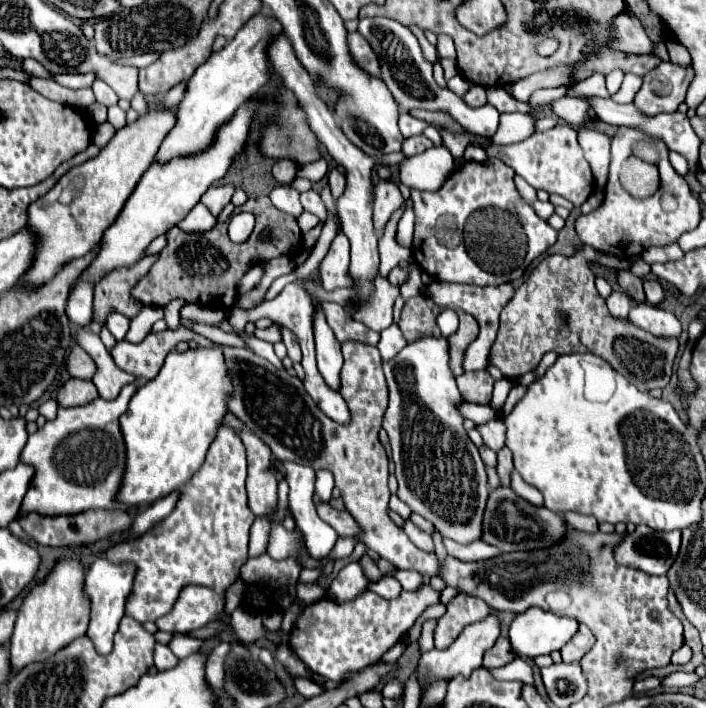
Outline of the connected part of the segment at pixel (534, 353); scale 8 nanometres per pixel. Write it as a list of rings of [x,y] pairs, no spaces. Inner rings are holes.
[[[585,247],[581,253],[575,253],[571,257],[549,255],[529,273],[529,277],[523,281],[523,285],[515,291],[515,297],[501,311],[501,325],[499,325],[497,339],[495,339],[495,343],[491,347],[491,353],[489,353],[491,365],[497,367],[503,373],[503,377],[507,377],[507,379],[521,377],[523,373],[537,367],[543,353],[555,351],[559,355],[565,355],[565,353],[593,353],[593,355],[599,355],[605,361],[609,361],[609,365],[615,371],[625,375],[629,381],[635,381],[635,387],[641,389],[641,391],[649,391],[649,389],[655,389],[655,387],[663,389],[663,387],[669,385],[671,375],[673,375],[673,361],[663,361],[663,339],[655,339],[653,335],[647,335],[645,331],[633,327],[629,321],[621,323],[621,321],[615,321],[609,315],[605,301],[599,297],[599,293],[595,289],[595,275],[593,275],[592,265],[596,262],[615,271],[630,268],[628,259],[619,259],[613,255],[601,255],[599,251],[593,251],[591,247]],[[541,303],[543,303],[543,307],[545,305],[551,307],[551,305],[557,303],[561,313],[555,315],[551,311],[541,311]]]

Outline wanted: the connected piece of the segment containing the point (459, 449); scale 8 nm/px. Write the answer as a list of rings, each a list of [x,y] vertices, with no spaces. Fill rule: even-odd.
[[[421,337],[413,343],[407,343],[393,359],[383,363],[385,377],[389,383],[389,407],[383,417],[383,429],[389,433],[395,477],[399,481],[397,497],[431,521],[443,537],[449,537],[457,543],[473,543],[483,535],[483,511],[489,497],[485,465],[479,457],[477,447],[467,437],[463,429],[463,417],[457,413],[455,403],[461,401],[461,395],[455,385],[455,377],[449,371],[449,355],[445,337]]]

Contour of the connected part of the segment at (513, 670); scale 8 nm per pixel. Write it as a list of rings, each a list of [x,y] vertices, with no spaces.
[[[521,657],[515,658],[511,663],[500,668],[487,669],[495,679],[501,681],[521,681],[534,685],[532,667]]]

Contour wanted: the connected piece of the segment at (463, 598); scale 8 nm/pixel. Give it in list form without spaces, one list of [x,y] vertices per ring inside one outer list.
[[[459,593],[457,597],[453,597],[447,603],[447,613],[437,623],[435,647],[437,649],[449,647],[467,625],[483,621],[489,613],[491,611],[489,611],[485,601],[481,601],[481,599],[473,597],[473,595]]]

